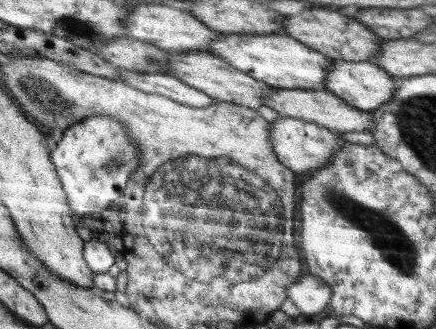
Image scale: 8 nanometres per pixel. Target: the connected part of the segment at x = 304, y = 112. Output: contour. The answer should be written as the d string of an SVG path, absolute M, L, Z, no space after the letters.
M274 88L271 95L264 95L264 105L271 107L281 116L303 119L309 123L317 123L331 131L366 132L373 128L373 116L367 111L359 111L356 107L344 102L334 93L325 89L309 90L301 88L282 89Z

